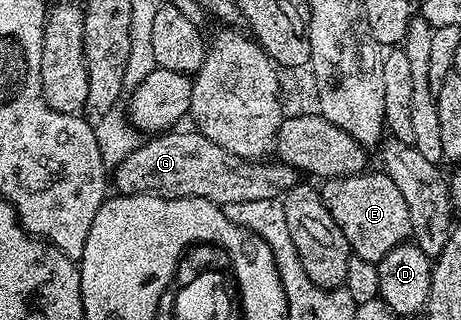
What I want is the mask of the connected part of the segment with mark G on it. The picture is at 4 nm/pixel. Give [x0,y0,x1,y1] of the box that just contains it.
[114,129,301,205]

